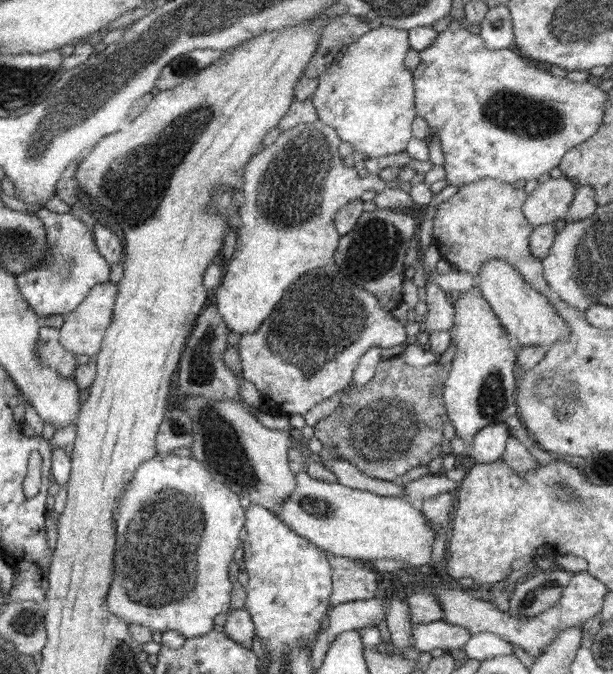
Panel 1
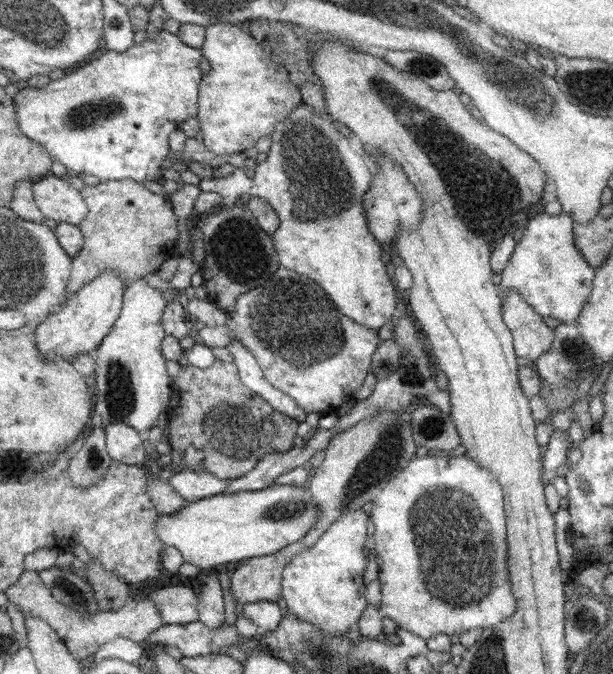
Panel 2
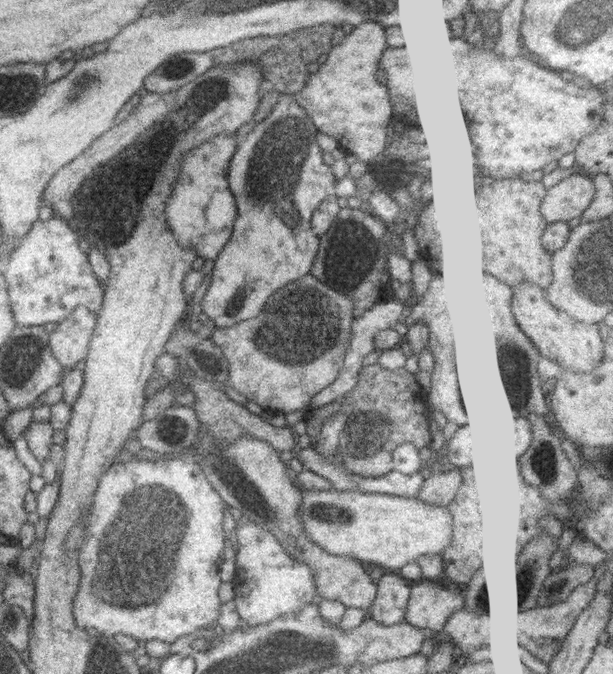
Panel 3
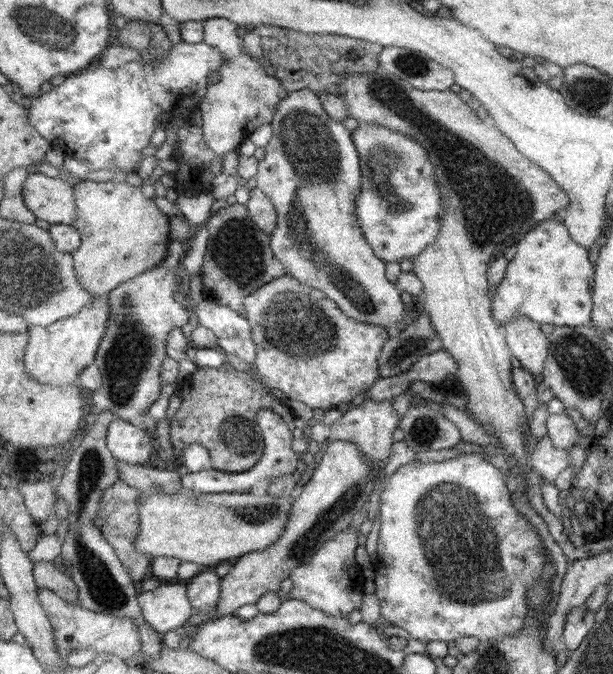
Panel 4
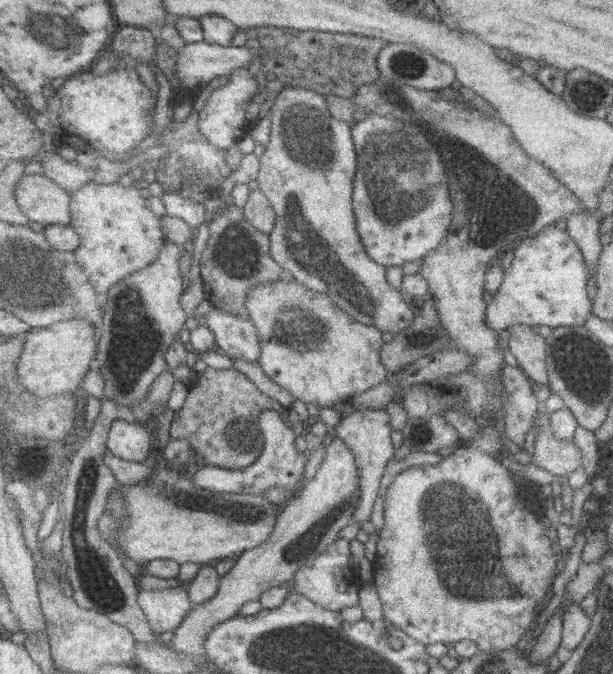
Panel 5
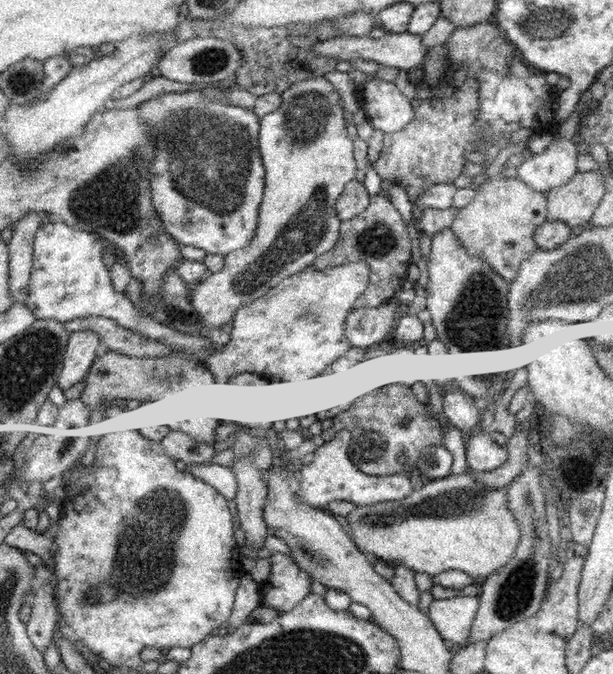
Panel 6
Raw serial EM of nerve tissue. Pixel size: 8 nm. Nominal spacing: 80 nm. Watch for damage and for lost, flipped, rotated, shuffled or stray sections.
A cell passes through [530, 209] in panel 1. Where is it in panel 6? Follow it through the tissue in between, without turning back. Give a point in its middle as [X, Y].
[575, 204]

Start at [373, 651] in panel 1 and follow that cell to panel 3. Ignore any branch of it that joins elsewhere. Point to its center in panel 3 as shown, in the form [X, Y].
[399, 671]

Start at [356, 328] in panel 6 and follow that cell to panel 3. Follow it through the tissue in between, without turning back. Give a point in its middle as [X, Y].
[382, 316]

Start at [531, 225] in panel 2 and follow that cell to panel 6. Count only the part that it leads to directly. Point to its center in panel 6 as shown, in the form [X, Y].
[69, 280]

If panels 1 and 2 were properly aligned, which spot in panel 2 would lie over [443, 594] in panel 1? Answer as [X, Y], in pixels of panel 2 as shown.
[169, 594]

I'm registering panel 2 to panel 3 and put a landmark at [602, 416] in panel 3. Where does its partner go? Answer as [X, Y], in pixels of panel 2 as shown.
[37, 419]

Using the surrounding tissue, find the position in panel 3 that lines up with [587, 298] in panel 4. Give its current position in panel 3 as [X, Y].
[11, 300]

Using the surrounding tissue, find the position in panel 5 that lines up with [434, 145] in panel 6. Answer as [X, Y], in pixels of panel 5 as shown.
[176, 155]

